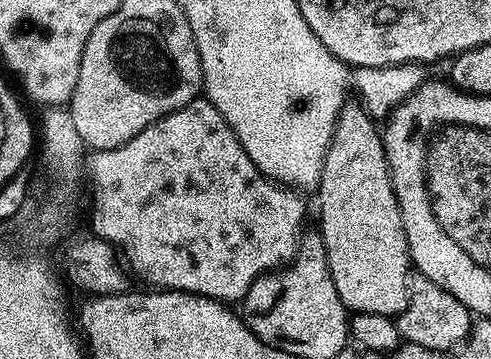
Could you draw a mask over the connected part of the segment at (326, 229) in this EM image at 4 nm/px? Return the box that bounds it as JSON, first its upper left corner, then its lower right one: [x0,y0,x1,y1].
[316,100,412,318]

